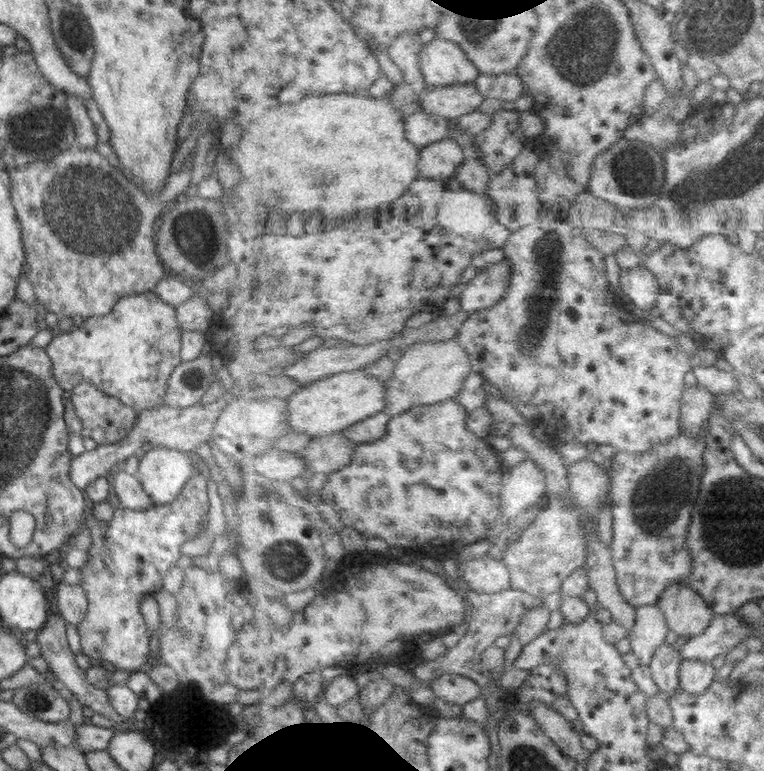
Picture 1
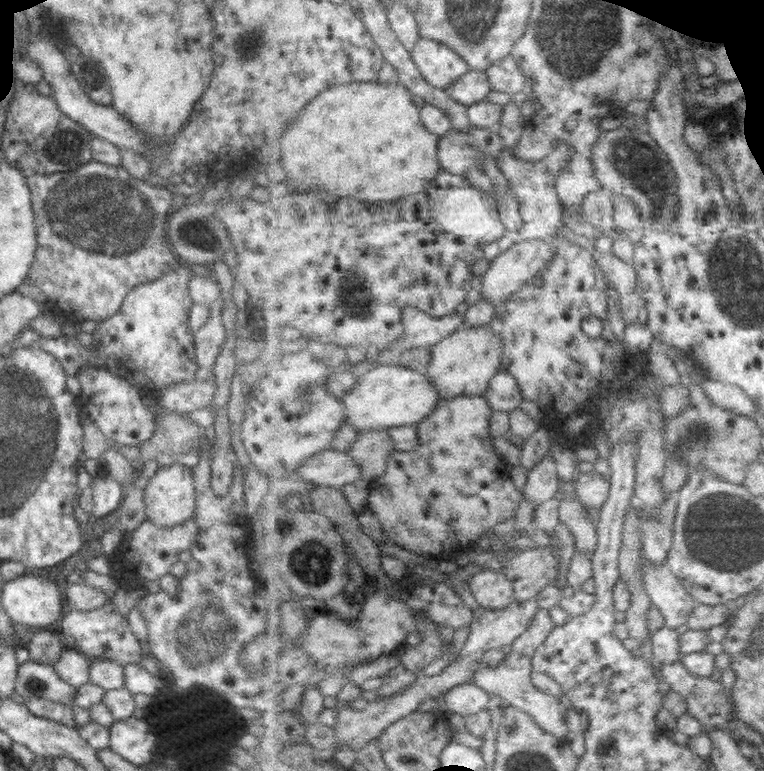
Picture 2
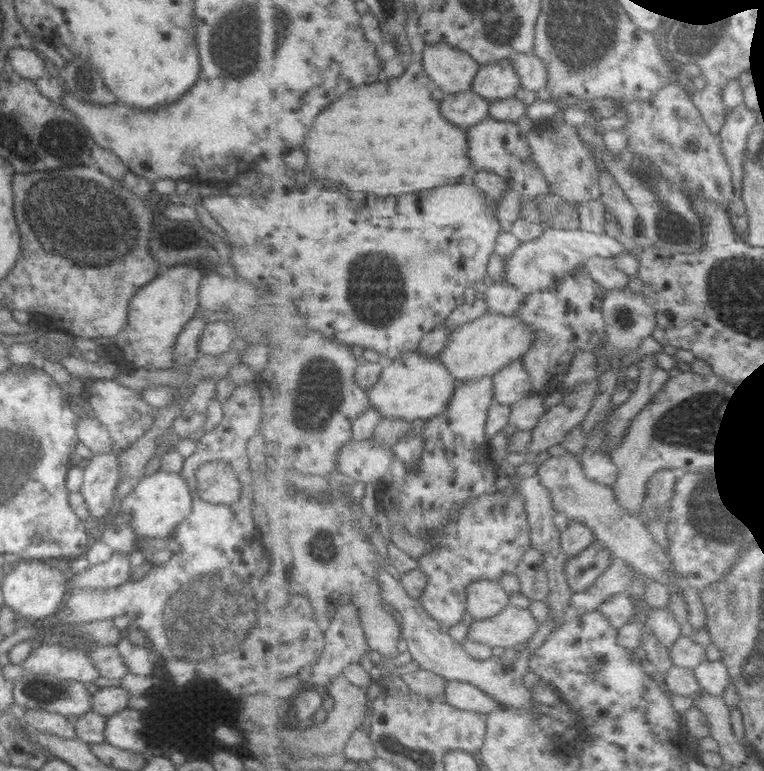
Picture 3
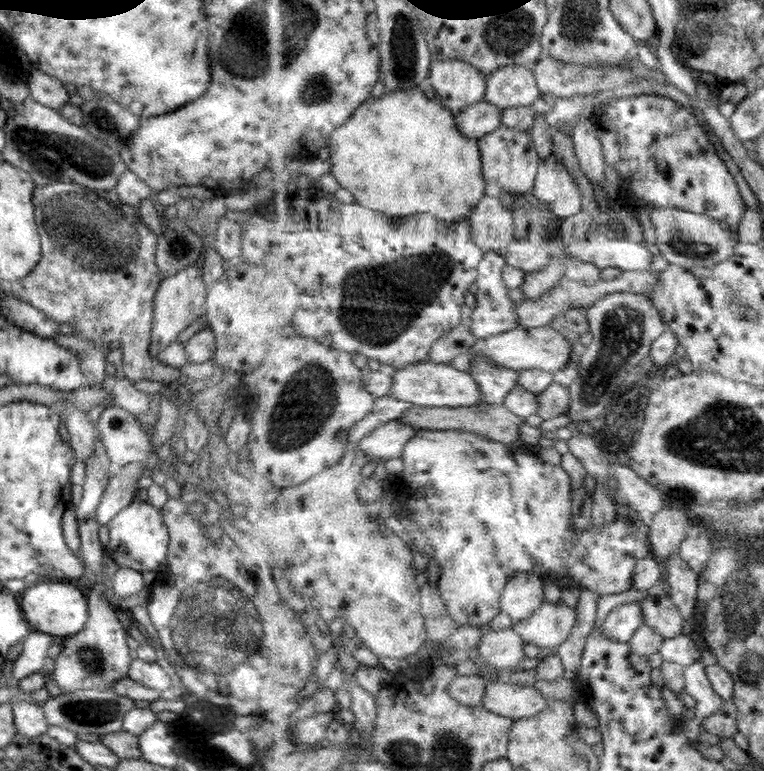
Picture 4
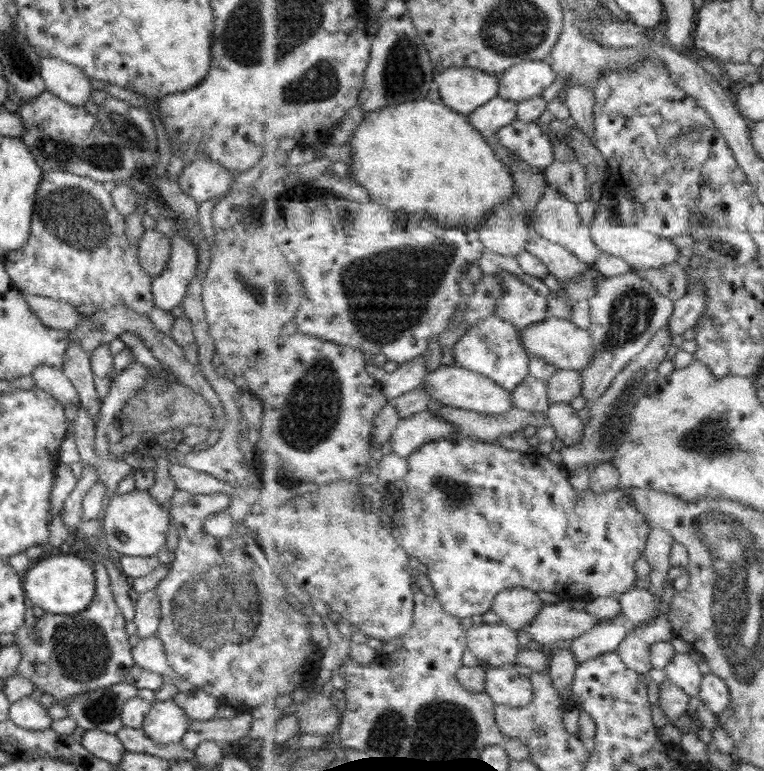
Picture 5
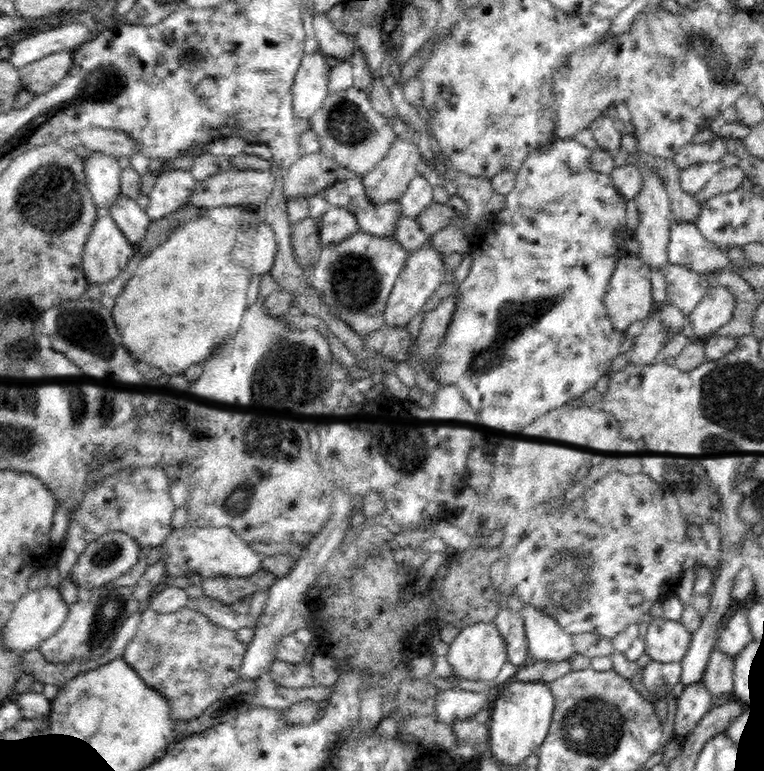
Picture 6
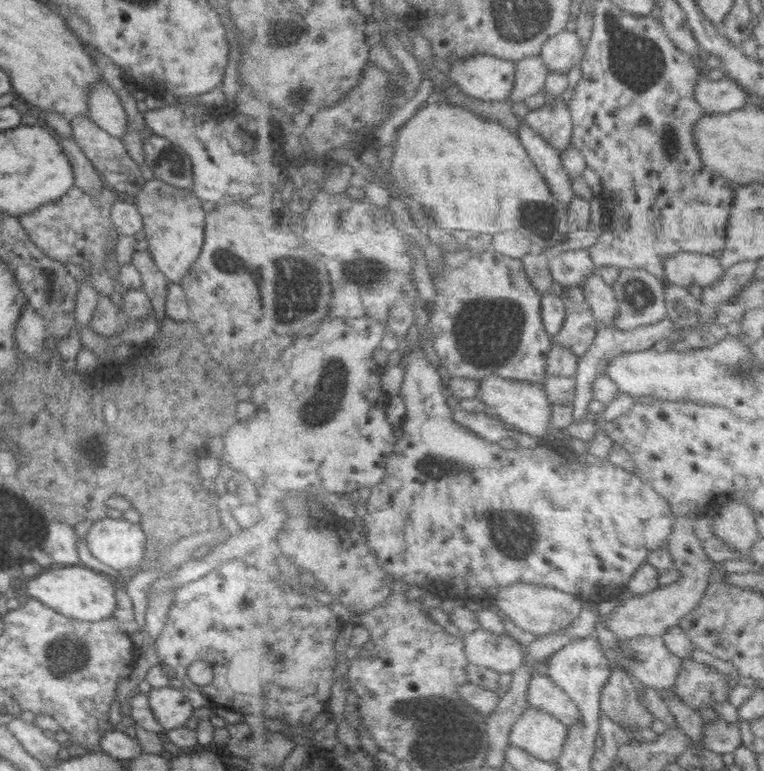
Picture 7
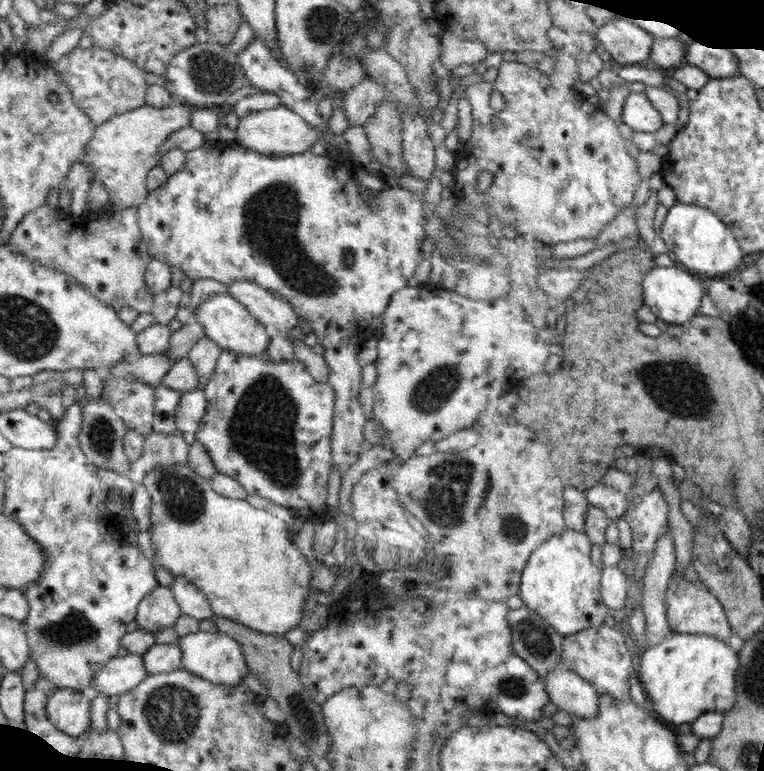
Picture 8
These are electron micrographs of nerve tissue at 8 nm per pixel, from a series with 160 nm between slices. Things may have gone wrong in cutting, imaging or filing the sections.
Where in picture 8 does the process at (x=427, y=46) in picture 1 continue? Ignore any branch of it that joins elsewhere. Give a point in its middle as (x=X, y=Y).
(x=213, y=656)

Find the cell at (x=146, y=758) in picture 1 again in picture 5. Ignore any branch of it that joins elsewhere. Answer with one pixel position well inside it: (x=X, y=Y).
(x=165, y=723)

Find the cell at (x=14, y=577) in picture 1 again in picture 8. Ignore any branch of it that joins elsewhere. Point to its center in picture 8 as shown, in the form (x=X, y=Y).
(x=694, y=234)

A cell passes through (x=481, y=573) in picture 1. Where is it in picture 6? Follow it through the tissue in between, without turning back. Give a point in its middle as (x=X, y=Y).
(x=628, y=297)

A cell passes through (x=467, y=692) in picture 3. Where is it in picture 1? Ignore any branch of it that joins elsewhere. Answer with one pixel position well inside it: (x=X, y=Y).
(x=453, y=688)

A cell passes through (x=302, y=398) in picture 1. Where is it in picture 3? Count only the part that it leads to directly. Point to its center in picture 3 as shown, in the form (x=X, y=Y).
(x=413, y=388)

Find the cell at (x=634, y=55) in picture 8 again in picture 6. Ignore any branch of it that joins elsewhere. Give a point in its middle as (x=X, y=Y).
(x=735, y=638)

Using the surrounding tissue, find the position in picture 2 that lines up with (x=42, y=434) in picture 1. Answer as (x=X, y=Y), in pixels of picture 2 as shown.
(x=52, y=438)

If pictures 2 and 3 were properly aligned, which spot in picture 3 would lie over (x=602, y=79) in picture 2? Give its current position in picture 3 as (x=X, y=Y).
(x=599, y=84)

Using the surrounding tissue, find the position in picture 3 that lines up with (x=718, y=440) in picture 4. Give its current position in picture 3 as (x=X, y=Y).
(x=709, y=427)

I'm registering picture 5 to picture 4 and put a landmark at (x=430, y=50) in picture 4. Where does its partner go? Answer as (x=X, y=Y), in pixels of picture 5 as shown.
(x=427, y=52)

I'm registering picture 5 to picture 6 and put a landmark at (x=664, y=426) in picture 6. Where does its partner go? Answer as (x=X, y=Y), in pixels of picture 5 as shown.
(x=405, y=669)

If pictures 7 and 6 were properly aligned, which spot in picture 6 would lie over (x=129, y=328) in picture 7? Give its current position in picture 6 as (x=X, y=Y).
(x=287, y=624)

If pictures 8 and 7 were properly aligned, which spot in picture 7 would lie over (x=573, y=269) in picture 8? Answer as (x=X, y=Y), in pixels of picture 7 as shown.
(x=215, y=546)

